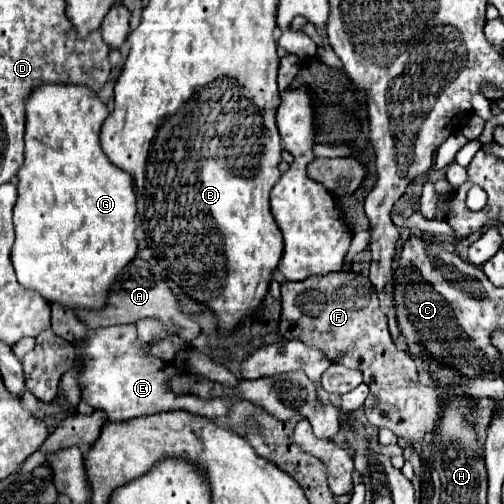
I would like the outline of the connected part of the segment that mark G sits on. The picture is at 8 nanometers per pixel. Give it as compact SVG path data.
M40 85L40 89L34 89L26 103L26 151L24 151L24 165L18 171L18 201L14 205L14 227L16 227L16 243L12 247L12 263L18 277L18 283L26 289L32 289L40 293L48 303L60 303L70 309L92 309L98 311L106 305L108 291L120 271L136 257L138 241L134 237L136 231L136 195L132 187L132 177L118 169L102 151L100 145L100 129L108 117L108 107L98 99L96 93L90 93L90 89L82 89L78 85Z

